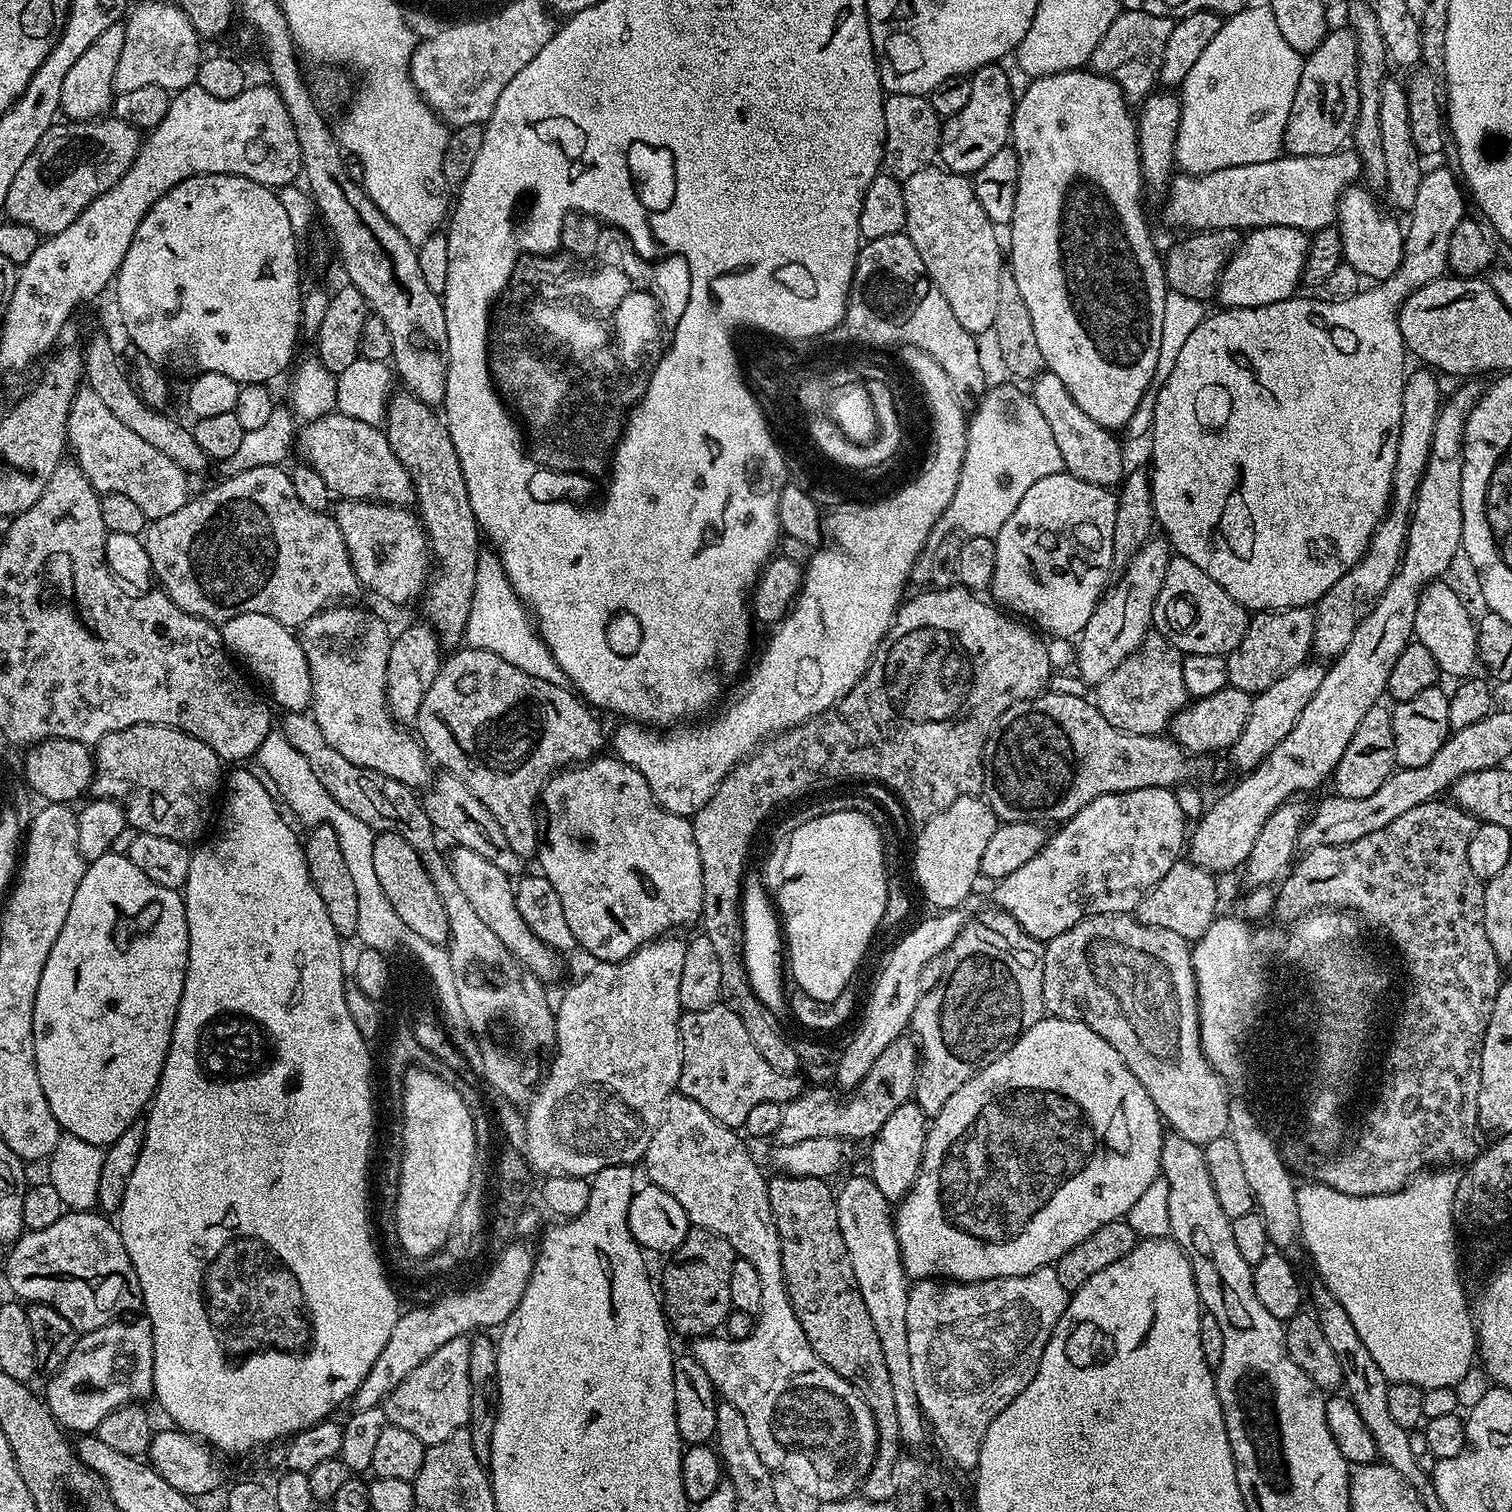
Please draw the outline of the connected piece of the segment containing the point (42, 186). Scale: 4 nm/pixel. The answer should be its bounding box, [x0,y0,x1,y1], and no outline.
[2,118,141,237]

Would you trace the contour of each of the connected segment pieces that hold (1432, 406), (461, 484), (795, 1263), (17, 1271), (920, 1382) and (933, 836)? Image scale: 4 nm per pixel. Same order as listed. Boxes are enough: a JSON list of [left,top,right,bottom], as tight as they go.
[[1312,366,1442,658],[386,390,482,645],[768,1174,902,1502],[4,1210,144,1334],[906,1267,1069,1470],[912,796,997,909]]

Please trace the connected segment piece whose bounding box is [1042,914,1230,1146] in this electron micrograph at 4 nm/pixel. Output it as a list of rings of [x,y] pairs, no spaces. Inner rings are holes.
[[[1098,914],[1097,916],[1088,916],[1082,922],[1070,926],[1070,930],[1066,930],[1066,934],[1058,934],[1058,938],[1047,941],[1043,945],[1043,950],[1042,994],[1044,995],[1045,1013],[1048,1016],[1056,1016],[1060,1020],[1081,1020],[1083,1024],[1094,1029],[1099,1036],[1106,1038],[1106,1042],[1110,1042],[1110,1046],[1114,1046],[1114,1050],[1118,1050],[1118,1054],[1122,1058],[1122,1062],[1126,1062],[1130,1074],[1134,1074],[1134,1078],[1138,1078],[1138,1082],[1142,1082],[1142,1086],[1146,1086],[1146,1094],[1150,1094],[1154,1106],[1160,1112],[1160,1119],[1177,1135],[1201,1146],[1214,1142],[1214,1138],[1225,1136],[1230,1122],[1230,1110],[1228,1109],[1230,1093],[1228,1093],[1227,1086],[1224,1085],[1227,1084],[1225,1077],[1212,1067],[1200,1041],[1200,1007],[1198,1006],[1196,975],[1192,965],[1192,950],[1189,941],[1174,934],[1174,930],[1151,928],[1128,914]]]

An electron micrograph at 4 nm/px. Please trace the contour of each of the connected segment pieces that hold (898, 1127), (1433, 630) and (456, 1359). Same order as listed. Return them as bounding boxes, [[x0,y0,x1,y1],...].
[[868,1102,929,1202],[1414,579,1478,678],[382,1335,471,1446]]

